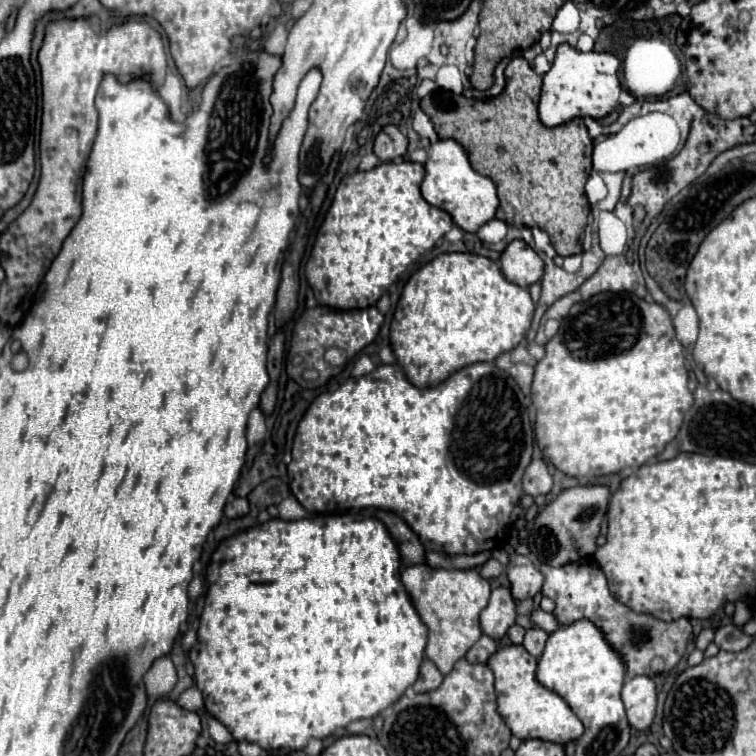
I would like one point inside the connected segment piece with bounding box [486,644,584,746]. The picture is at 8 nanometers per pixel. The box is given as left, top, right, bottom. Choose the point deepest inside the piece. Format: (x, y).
(531, 711)

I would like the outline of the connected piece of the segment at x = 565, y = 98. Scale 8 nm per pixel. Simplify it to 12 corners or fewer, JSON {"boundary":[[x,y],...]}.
{"boundary":[[560,44],[538,104],[544,126],[618,106],[618,58]]}

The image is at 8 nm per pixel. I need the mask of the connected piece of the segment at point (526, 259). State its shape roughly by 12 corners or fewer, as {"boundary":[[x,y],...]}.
{"boundary":[[524,240],[500,256],[506,280],[528,288],[544,274],[544,262]]}

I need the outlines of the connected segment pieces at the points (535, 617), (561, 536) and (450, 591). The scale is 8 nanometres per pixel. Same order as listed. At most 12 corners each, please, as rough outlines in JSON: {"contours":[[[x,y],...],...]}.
{"contours":[[[532,610],[530,620],[548,634],[558,628],[554,614]],[[574,486],[534,520],[540,564],[596,552],[608,486]],[[476,568],[400,576],[448,674],[482,636],[490,582]]]}

